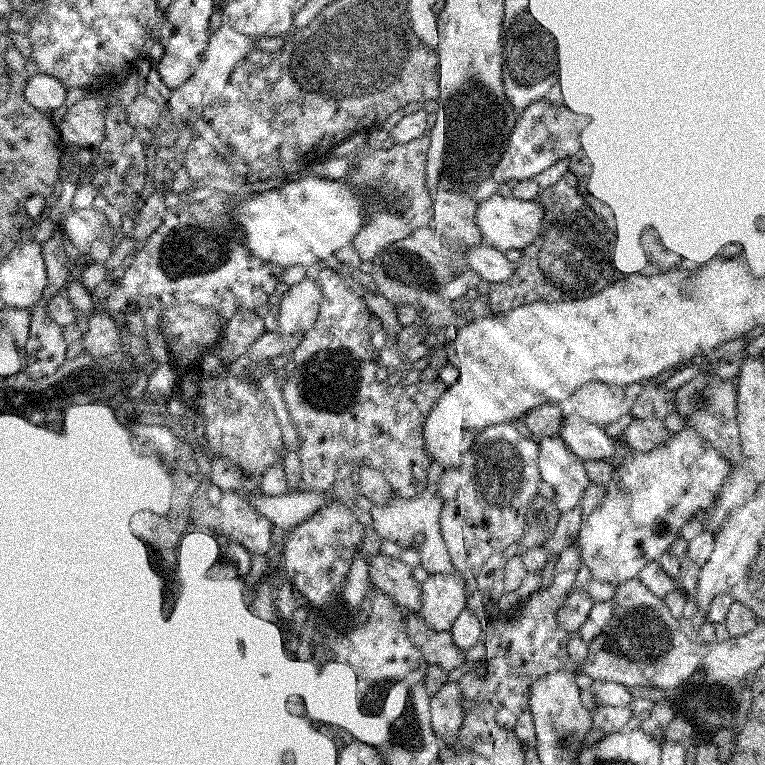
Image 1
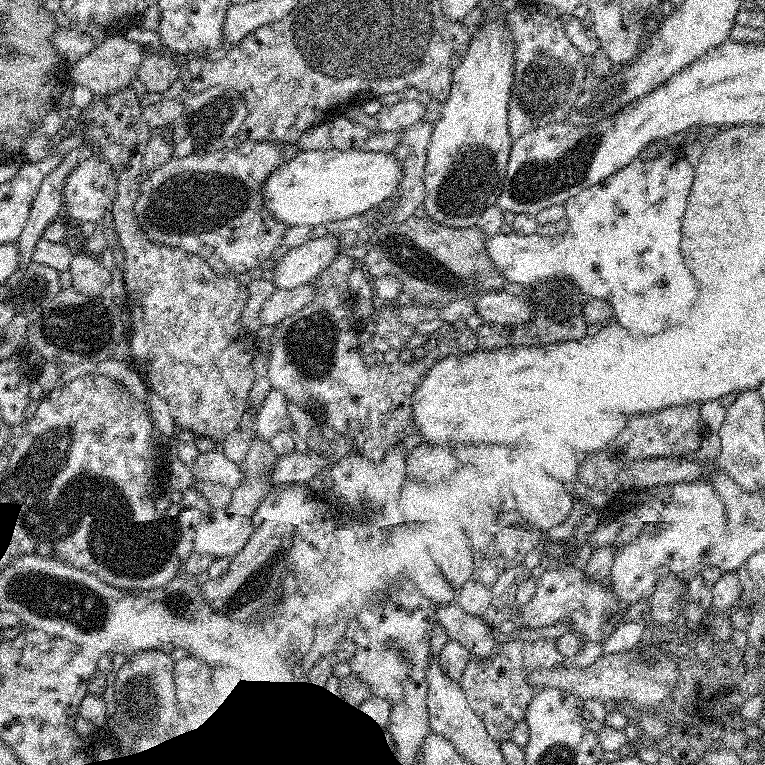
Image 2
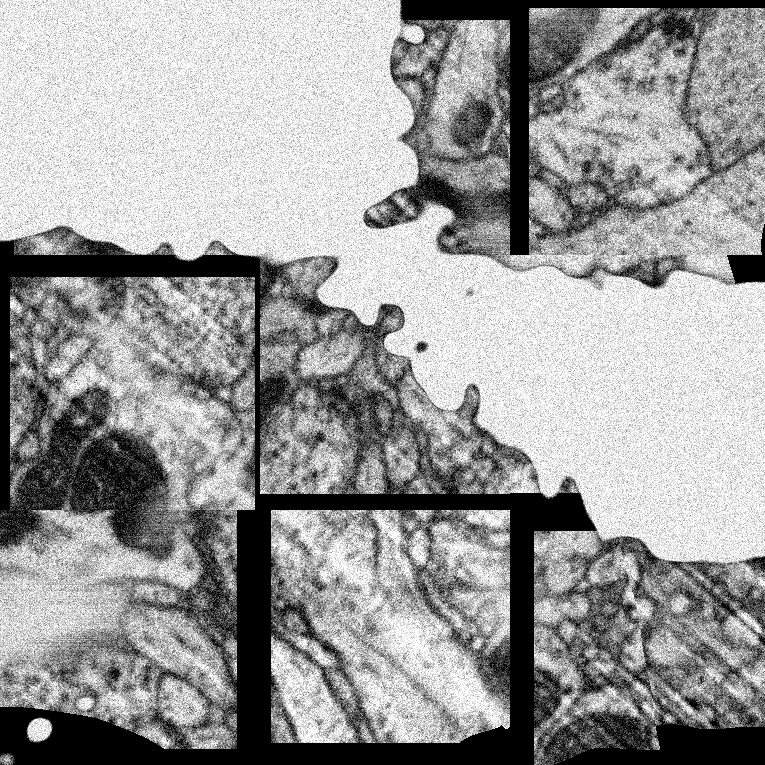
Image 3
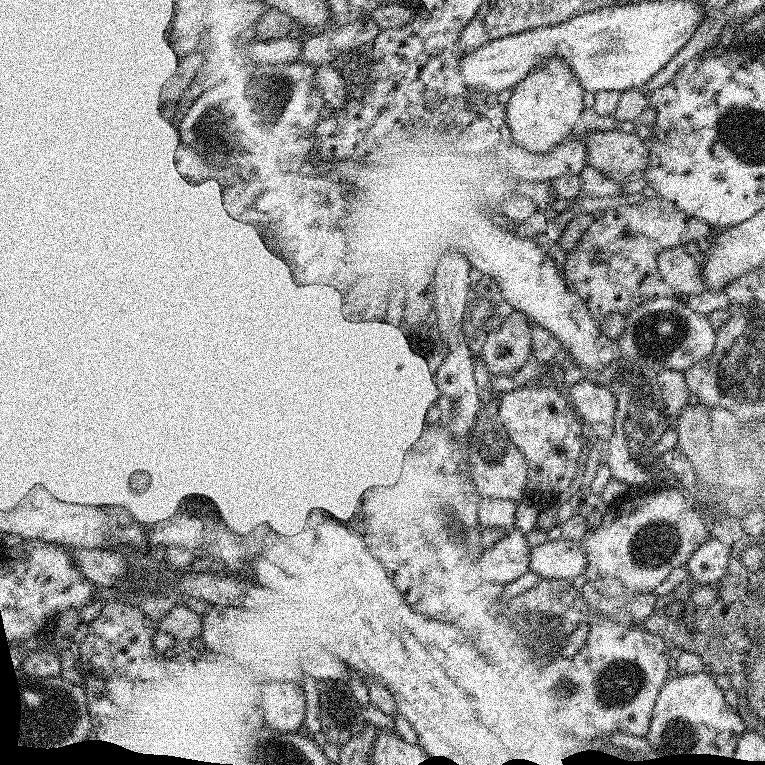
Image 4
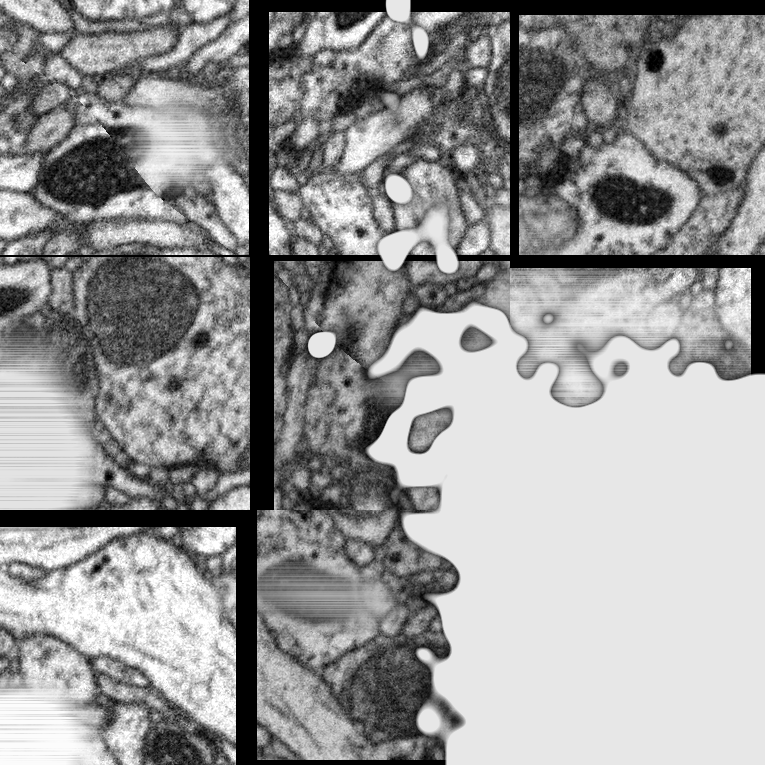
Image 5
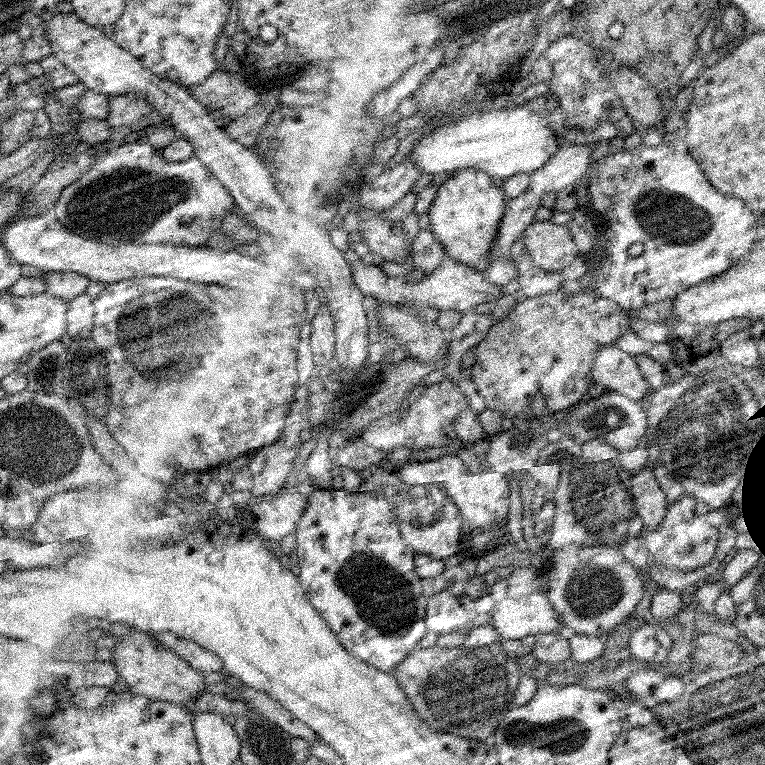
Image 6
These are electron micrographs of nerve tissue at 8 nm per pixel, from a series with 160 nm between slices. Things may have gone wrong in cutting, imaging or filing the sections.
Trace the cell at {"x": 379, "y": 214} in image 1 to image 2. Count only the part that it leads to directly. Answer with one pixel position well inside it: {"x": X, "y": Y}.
{"x": 412, "y": 153}

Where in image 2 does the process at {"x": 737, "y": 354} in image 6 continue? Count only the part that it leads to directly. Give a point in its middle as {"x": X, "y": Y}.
{"x": 746, "y": 453}

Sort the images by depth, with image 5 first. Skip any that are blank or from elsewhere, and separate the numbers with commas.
5, 6, 4, 3, 2, 1

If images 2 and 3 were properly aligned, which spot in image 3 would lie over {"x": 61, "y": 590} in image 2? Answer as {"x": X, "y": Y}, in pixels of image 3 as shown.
{"x": 25, "y": 522}

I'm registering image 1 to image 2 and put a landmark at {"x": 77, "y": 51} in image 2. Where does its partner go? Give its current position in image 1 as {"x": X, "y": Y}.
{"x": 69, "y": 104}

